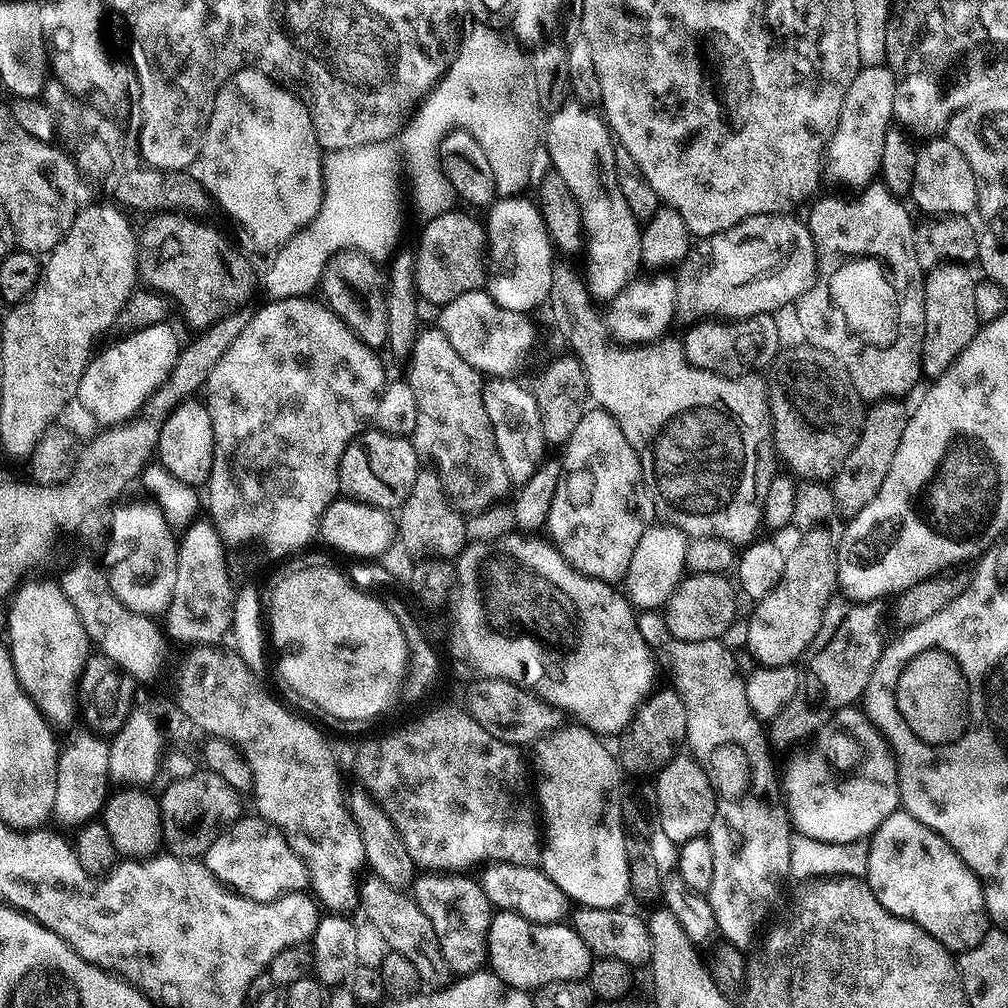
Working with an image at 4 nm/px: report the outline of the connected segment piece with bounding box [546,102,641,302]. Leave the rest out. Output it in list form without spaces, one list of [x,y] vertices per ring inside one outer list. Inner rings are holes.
[[[568,102],[560,109],[559,112],[551,113],[549,122],[546,124],[546,148],[548,144],[548,156],[552,159],[551,167],[562,178],[562,182],[566,182],[566,186],[570,186],[570,194],[574,194],[574,202],[580,207],[580,218],[584,227],[584,245],[582,247],[583,255],[588,255],[584,260],[584,268],[582,267],[582,275],[584,283],[588,287],[588,294],[593,301],[607,302],[615,298],[615,296],[628,285],[628,281],[637,275],[636,268],[641,267],[640,263],[640,229],[641,225],[634,218],[632,211],[626,206],[626,198],[622,198],[622,190],[618,190],[618,182],[616,181],[616,167],[614,166],[614,158],[616,157],[617,145],[614,143],[614,137],[605,121],[599,115],[594,116],[585,105],[579,102]]]

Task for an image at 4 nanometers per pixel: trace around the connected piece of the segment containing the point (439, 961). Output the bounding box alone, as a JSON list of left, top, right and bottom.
[360,876,452,988]

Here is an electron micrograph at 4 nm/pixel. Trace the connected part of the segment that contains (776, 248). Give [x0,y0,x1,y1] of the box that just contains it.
[674,214,816,326]

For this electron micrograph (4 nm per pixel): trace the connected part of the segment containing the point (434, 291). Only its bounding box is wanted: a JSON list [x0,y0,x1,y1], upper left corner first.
[414,211,486,306]

